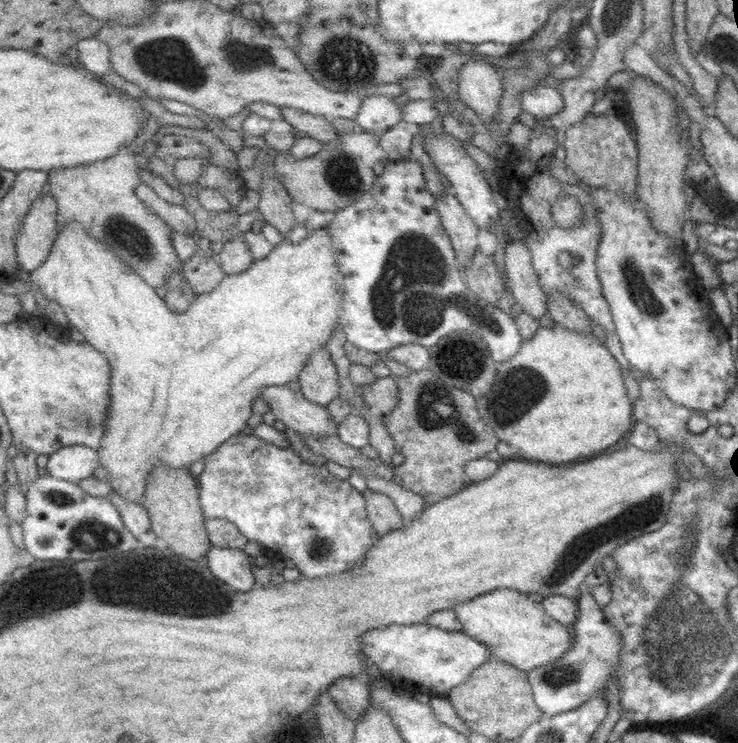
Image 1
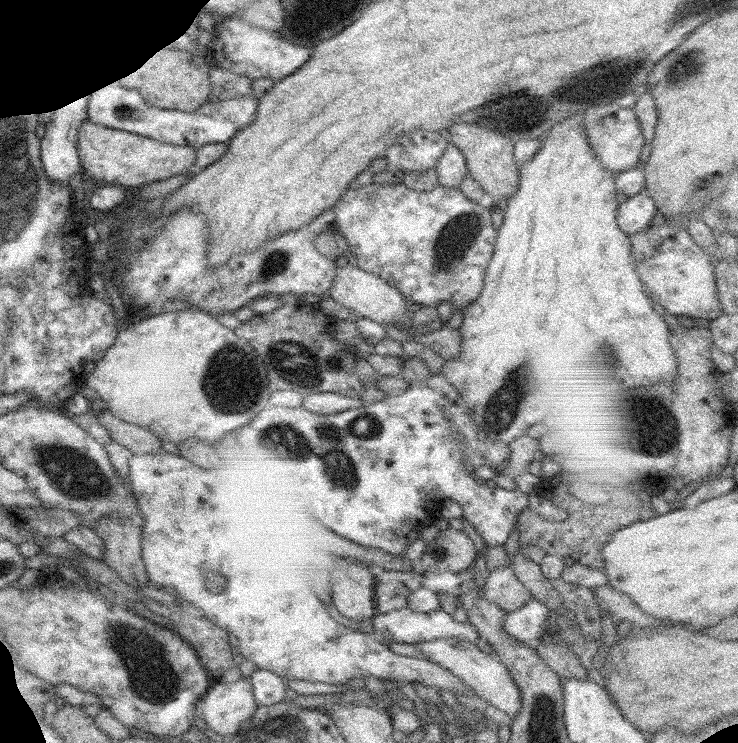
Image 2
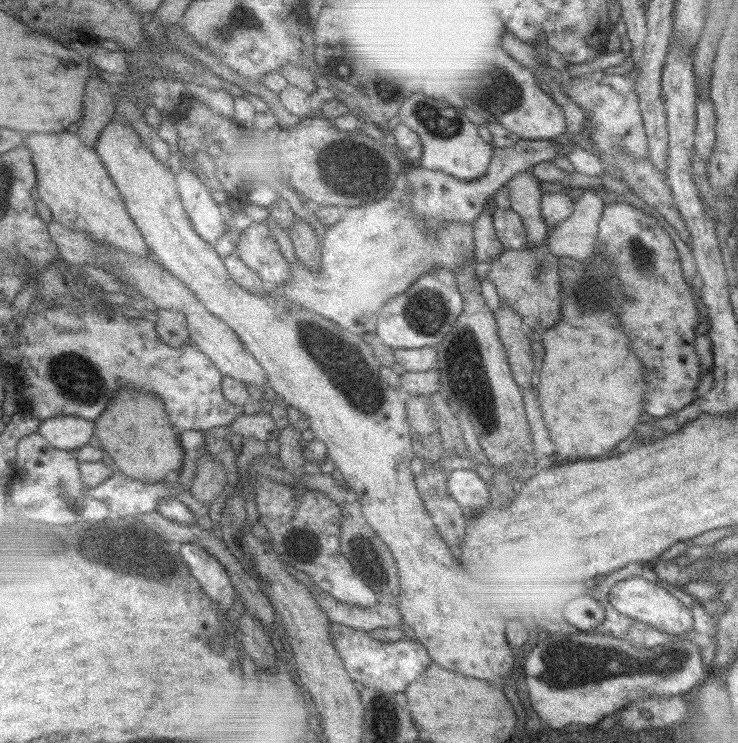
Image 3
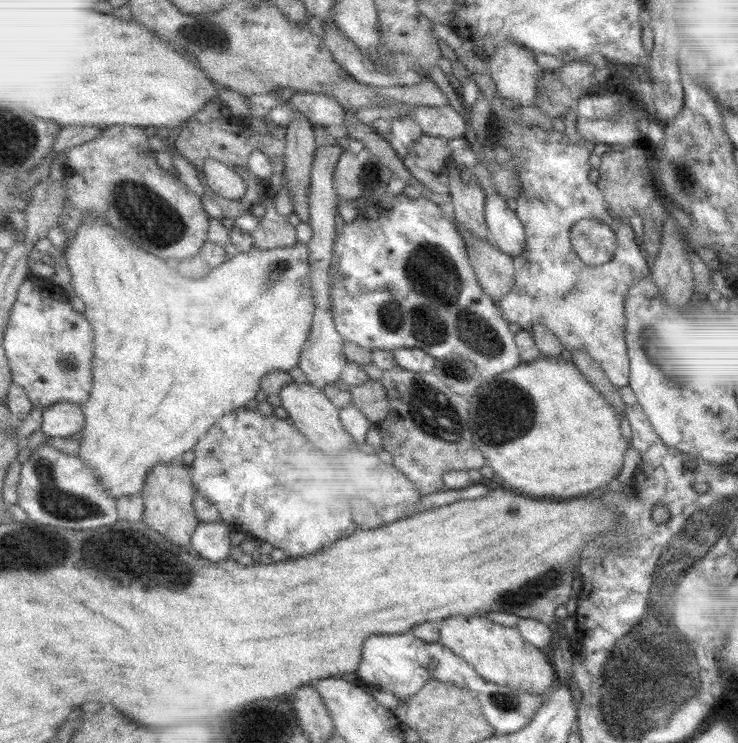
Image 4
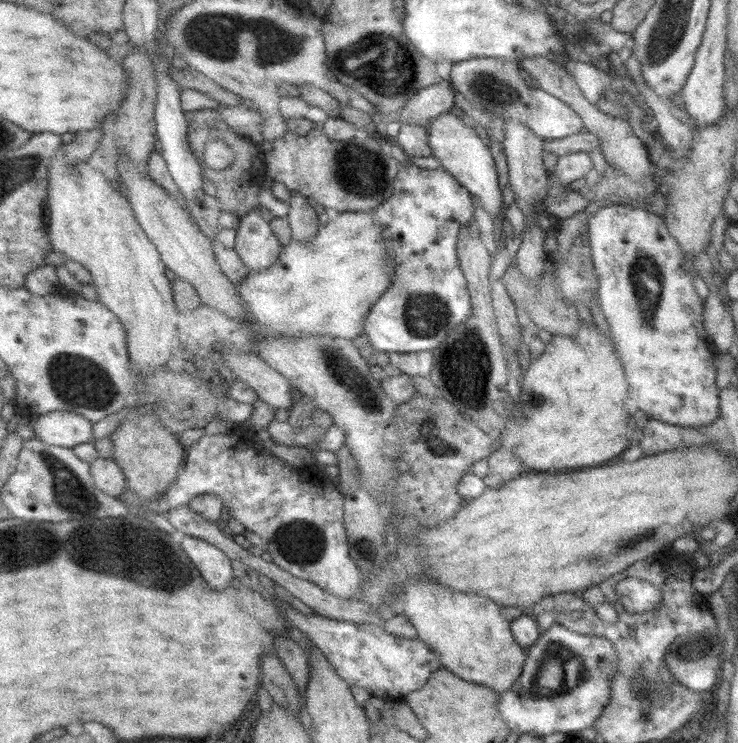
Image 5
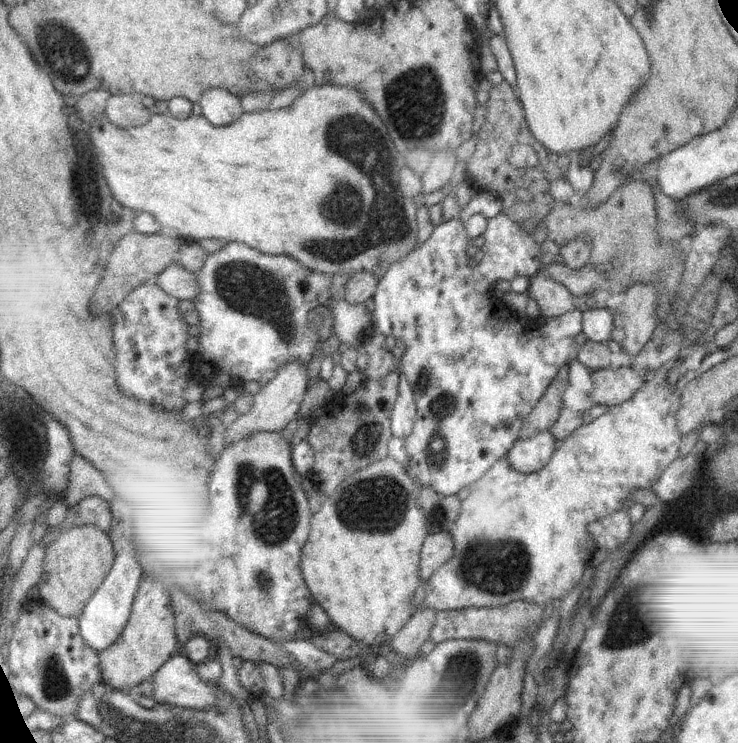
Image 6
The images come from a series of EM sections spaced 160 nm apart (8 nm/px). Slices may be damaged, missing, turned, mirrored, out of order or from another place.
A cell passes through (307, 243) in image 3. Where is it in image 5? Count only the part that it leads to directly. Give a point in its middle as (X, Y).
(304, 220)

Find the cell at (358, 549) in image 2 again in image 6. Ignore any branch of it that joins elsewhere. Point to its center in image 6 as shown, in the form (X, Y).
(546, 411)

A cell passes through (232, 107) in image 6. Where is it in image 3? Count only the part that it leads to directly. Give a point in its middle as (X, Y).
(65, 432)

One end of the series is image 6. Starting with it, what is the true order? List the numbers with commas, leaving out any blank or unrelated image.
6, 2, 4, 1, 5, 3

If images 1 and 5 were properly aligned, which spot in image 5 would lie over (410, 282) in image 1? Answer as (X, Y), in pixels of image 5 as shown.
(421, 288)

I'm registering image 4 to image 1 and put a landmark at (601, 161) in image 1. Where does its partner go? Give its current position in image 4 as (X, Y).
(625, 192)

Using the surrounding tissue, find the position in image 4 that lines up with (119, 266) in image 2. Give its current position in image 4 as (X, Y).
(559, 565)

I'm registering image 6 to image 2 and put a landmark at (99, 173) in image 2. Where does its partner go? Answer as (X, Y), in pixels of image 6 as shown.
(170, 642)

